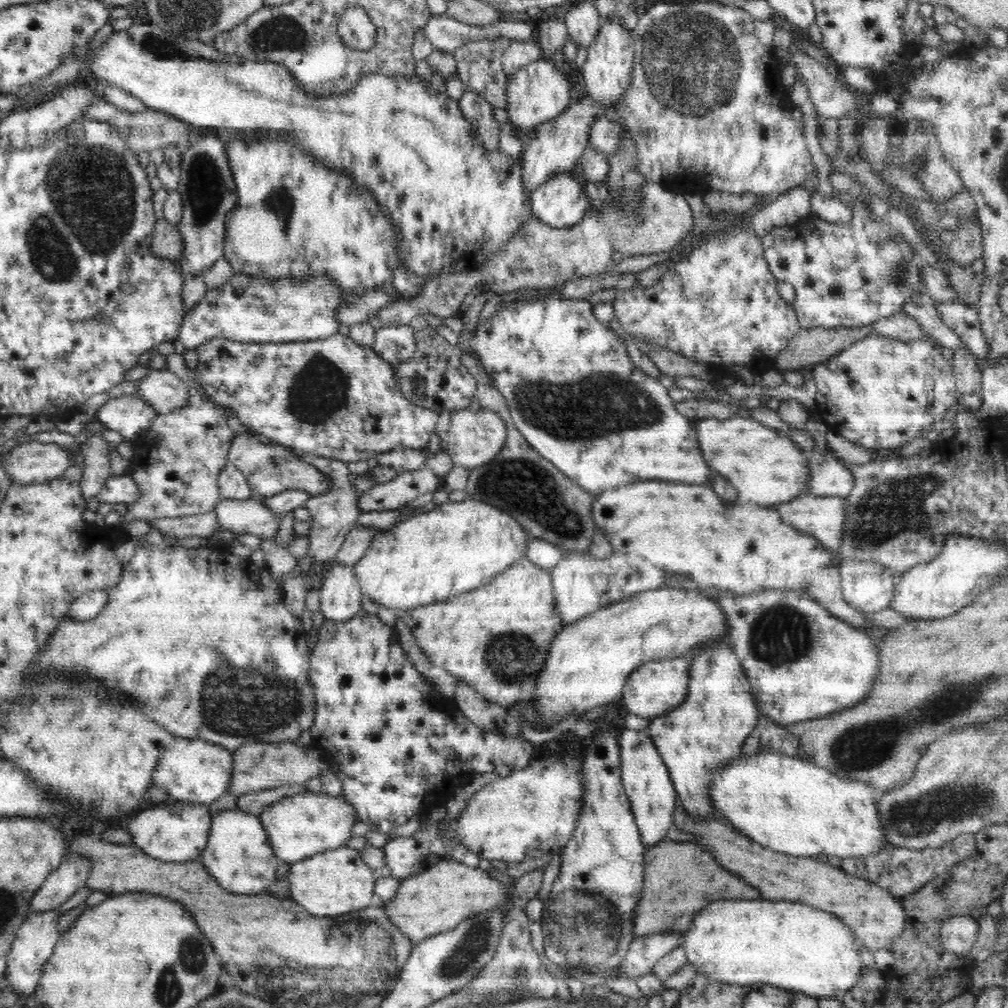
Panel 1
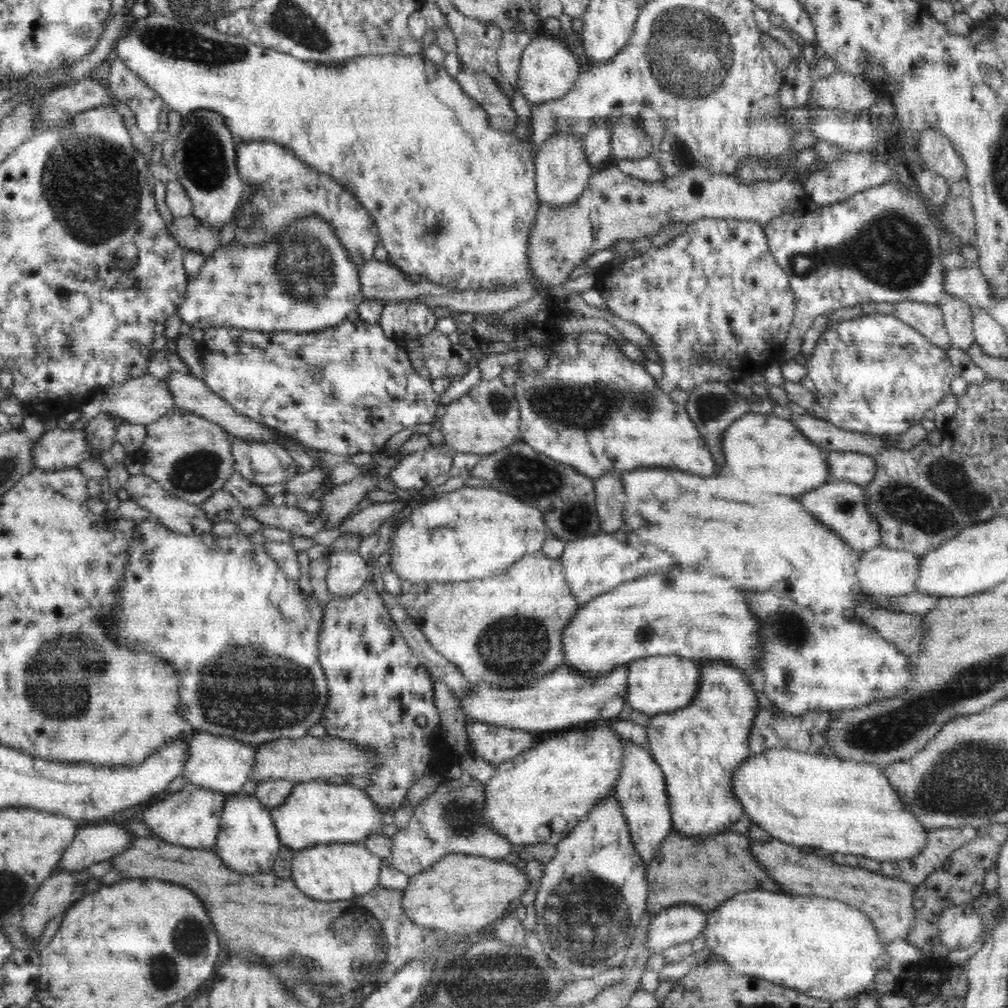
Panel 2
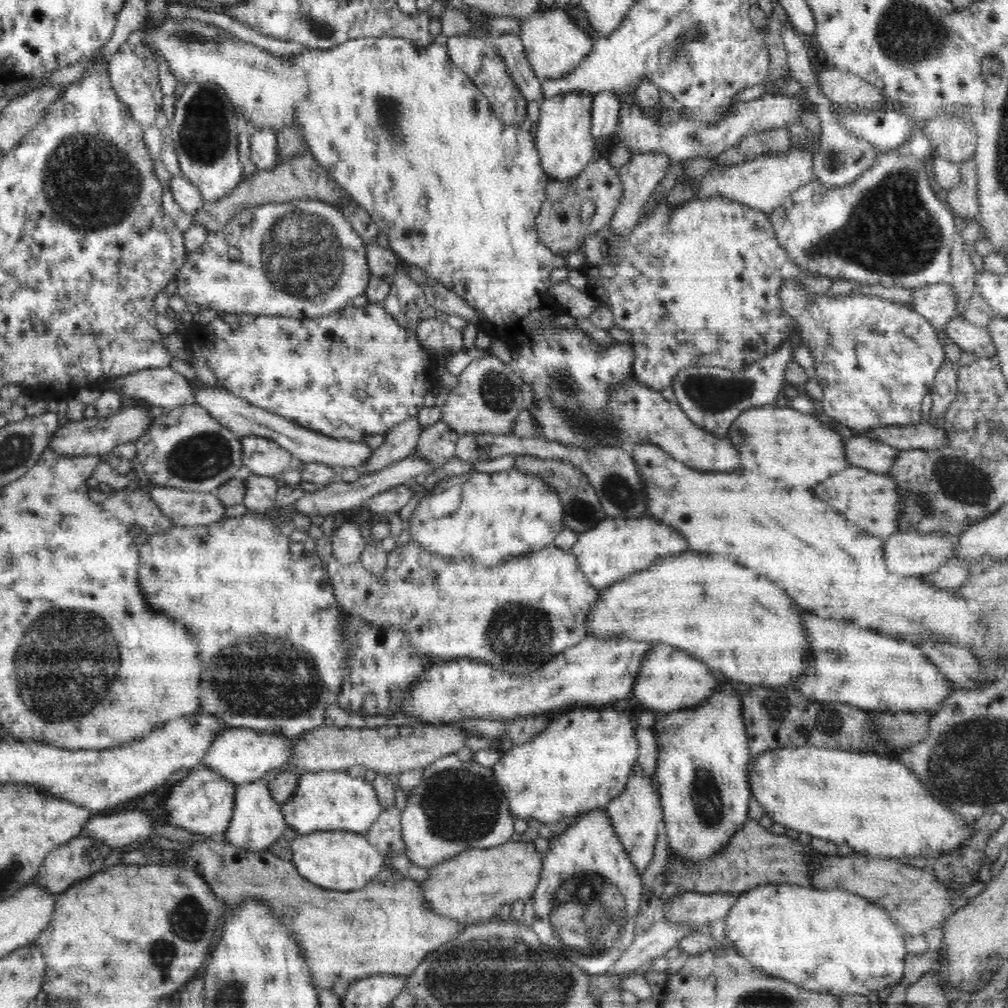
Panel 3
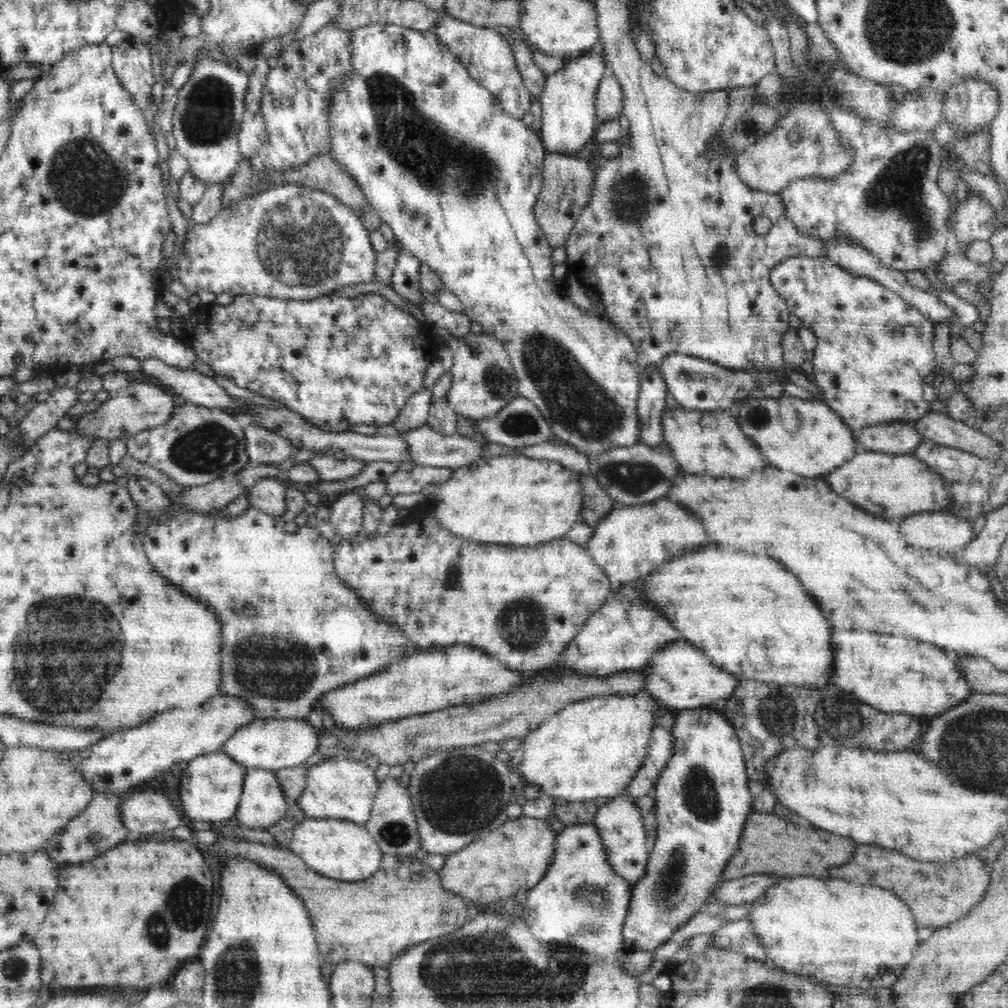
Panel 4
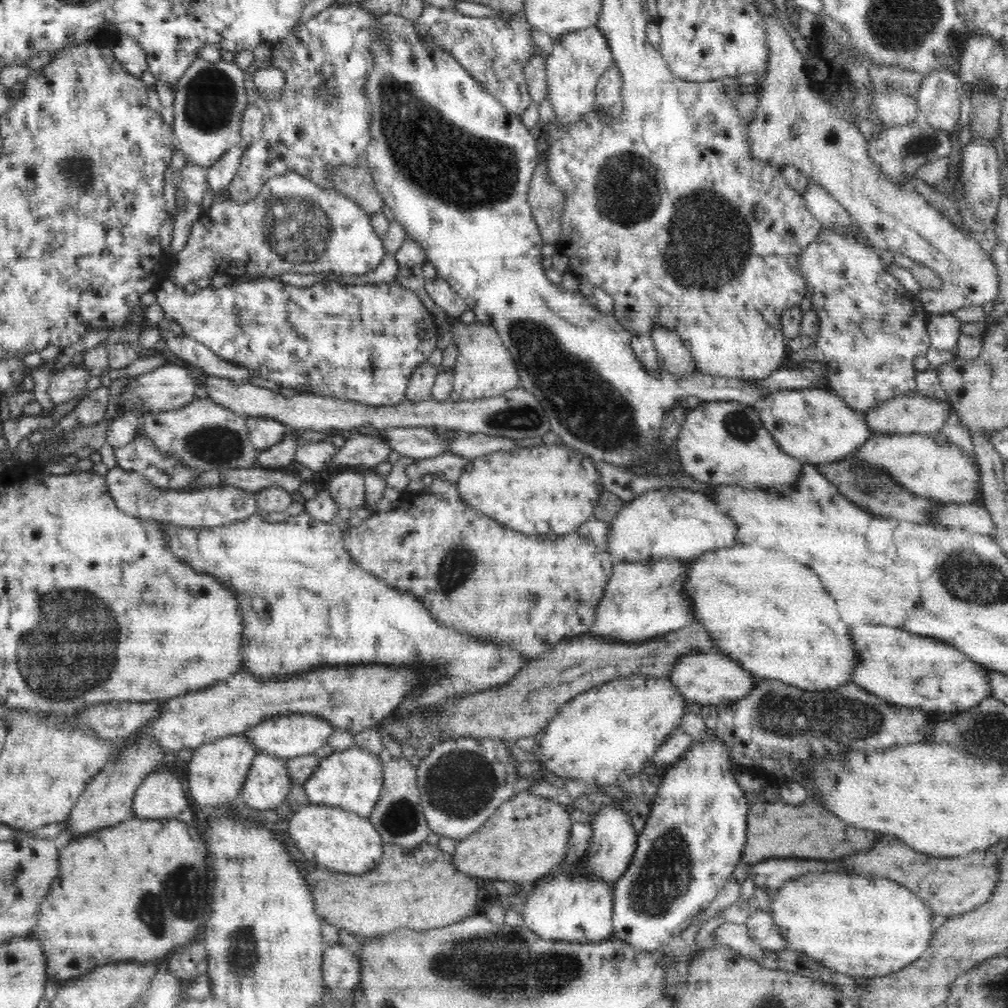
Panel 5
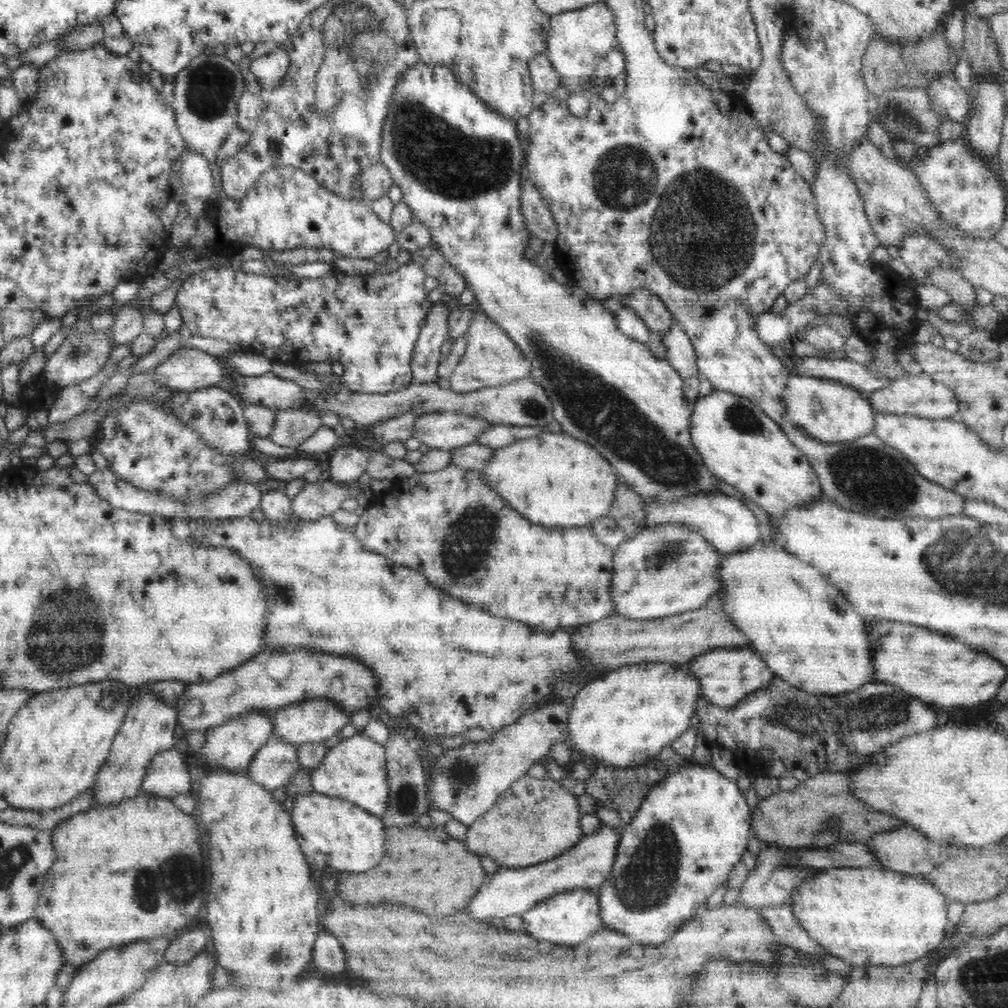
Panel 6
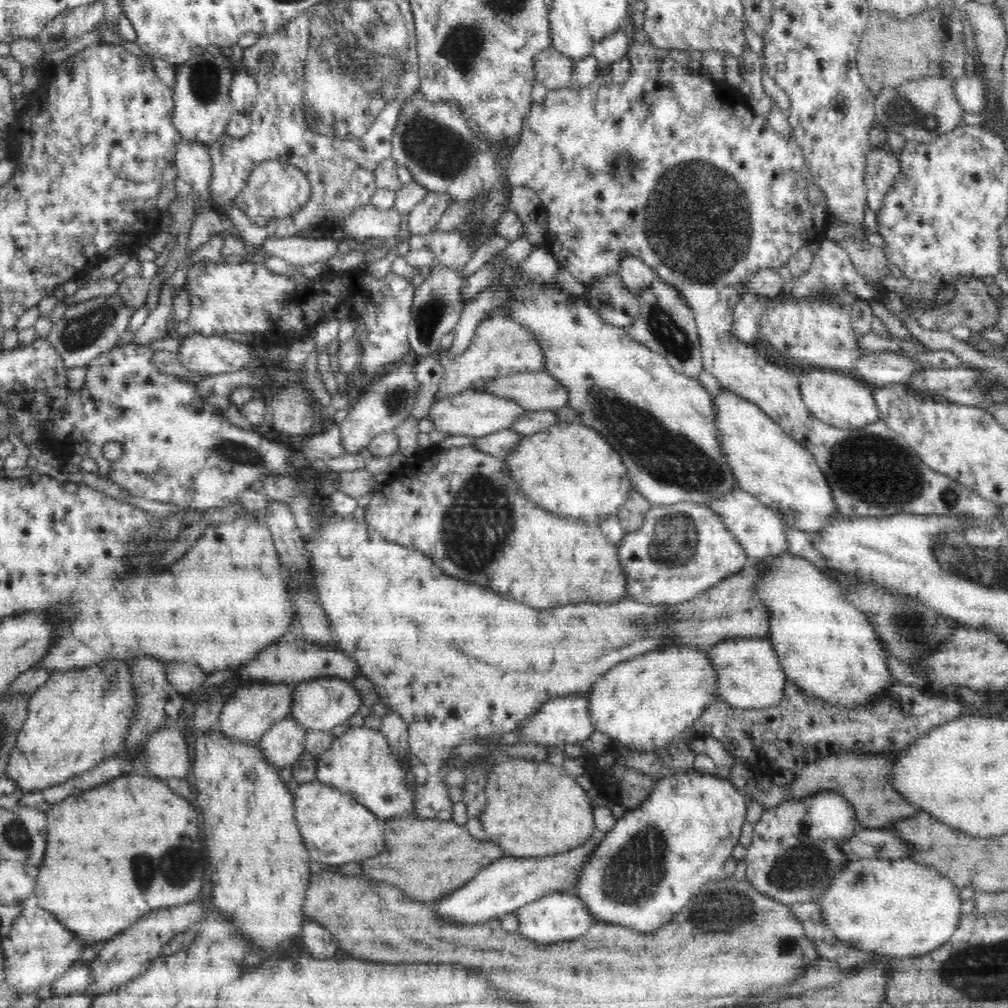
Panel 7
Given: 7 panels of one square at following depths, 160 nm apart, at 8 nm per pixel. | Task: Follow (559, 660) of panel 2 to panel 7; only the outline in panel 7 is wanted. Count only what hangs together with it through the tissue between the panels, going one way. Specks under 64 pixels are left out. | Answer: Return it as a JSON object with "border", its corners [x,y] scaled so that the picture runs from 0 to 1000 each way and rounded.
{"border":[[[429,441],[424,449],[403,456],[395,462],[388,478],[371,488],[363,504],[362,519],[384,538],[423,550],[438,568],[494,585],[530,603],[563,597],[598,598],[621,592],[623,575],[613,554],[614,542],[605,540],[593,519],[575,520],[524,500],[522,490],[504,467],[504,457],[480,449],[470,441],[443,445]]]}

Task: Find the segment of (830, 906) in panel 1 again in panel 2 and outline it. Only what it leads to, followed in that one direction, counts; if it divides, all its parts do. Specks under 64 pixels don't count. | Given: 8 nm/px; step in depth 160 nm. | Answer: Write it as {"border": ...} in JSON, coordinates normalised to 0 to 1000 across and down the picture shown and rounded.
{"border":[[[766,833],[745,835],[744,842],[756,862],[774,877],[775,885],[799,890],[823,891],[851,900],[863,910],[875,935],[883,937],[889,932],[899,932],[907,911],[907,878],[893,872],[881,870],[867,864],[828,856],[822,851],[813,850],[809,846],[800,847],[792,838],[780,837]]]}

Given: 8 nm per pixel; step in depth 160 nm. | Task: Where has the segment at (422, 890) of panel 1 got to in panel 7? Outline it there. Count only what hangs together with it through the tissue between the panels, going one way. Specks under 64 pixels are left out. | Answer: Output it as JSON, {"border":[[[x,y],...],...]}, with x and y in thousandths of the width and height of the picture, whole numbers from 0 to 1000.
{"border":[[[501,751],[489,761],[487,766],[484,768],[483,775],[484,776],[480,780],[481,789],[483,790],[483,799],[474,812],[482,825],[482,829],[485,831],[484,833],[492,836],[492,838],[496,838],[496,840],[500,842],[501,849],[528,851],[561,846],[576,837],[579,837],[583,831],[587,831],[587,828],[591,826],[589,821],[589,811],[587,811],[587,806],[590,801],[587,800],[585,792],[580,788],[580,784],[577,783],[575,779],[571,778],[570,771],[558,763],[558,761],[552,761],[544,756],[514,754]]]}

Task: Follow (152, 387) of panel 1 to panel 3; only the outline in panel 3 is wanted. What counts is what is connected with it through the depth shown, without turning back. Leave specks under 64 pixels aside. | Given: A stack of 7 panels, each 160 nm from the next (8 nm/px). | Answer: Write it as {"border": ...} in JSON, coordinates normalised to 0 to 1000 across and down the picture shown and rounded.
{"border":[[[194,376],[189,377],[188,382],[192,384],[192,401],[202,404],[216,420],[226,424],[232,432],[237,435],[241,433],[267,435],[286,446],[287,449],[290,449],[292,456],[295,458],[321,459],[334,465],[347,463],[355,465],[369,454],[369,444],[361,438],[331,435],[310,428],[298,423],[294,418],[252,403],[241,395],[232,393],[224,386],[206,385]]]}

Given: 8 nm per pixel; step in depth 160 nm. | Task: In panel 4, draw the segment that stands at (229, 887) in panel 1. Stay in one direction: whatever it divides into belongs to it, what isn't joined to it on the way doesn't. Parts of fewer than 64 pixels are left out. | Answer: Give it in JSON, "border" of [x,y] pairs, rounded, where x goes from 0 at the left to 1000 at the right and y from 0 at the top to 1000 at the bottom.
{"border":[[[246,763],[233,813],[246,821],[268,821],[285,805],[282,785],[272,764]]]}

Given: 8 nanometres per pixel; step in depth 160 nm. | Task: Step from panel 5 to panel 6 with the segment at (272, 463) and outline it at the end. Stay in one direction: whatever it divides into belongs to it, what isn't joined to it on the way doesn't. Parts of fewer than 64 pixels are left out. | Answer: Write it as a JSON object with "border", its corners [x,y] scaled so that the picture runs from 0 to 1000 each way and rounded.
{"border":[[[292,404],[273,407],[273,422],[267,434],[278,442],[296,445],[319,423],[319,408],[313,404]]]}

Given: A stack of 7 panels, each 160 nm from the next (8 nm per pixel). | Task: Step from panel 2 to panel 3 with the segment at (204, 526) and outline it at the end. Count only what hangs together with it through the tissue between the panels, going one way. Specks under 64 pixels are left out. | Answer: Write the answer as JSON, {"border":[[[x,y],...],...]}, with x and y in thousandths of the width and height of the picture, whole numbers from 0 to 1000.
{"border":[[[150,480],[148,493],[169,514],[172,521],[202,522],[214,520],[227,506],[212,489],[187,488]]]}

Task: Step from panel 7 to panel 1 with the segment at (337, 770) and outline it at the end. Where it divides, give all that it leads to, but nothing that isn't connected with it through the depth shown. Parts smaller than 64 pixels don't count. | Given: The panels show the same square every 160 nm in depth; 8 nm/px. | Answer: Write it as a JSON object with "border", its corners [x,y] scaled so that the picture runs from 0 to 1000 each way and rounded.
{"border":[[[307,784],[279,792],[264,801],[256,811],[262,818],[272,848],[276,853],[288,857],[311,850],[322,843],[341,840],[349,831],[349,821],[353,817],[353,804],[343,795],[343,791],[339,791],[339,788],[327,790]]]}

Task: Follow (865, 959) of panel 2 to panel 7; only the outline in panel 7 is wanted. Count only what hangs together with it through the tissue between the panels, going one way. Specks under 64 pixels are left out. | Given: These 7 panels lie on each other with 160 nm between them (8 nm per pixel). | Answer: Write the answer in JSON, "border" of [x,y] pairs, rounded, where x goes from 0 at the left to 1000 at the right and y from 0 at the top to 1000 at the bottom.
{"border":[[[854,851],[837,857],[812,898],[823,926],[843,939],[882,950],[907,950],[943,933],[955,911],[952,882],[938,868],[905,852]]]}

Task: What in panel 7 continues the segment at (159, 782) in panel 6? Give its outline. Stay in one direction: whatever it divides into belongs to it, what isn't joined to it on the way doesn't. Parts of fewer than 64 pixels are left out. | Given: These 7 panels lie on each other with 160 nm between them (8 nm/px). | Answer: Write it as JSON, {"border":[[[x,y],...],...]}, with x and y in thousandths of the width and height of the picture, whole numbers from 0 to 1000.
{"border":[[[177,719],[155,723],[143,738],[143,767],[165,776],[166,772],[189,773],[188,750]]]}

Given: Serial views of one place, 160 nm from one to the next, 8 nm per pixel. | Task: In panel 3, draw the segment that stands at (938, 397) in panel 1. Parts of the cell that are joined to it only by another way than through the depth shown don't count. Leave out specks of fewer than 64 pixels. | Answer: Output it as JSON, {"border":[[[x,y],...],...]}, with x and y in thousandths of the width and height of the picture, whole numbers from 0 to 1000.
{"border":[[[788,277],[776,280],[772,290],[774,308],[789,318],[796,341],[808,352],[810,377],[816,387],[812,406],[846,429],[863,425],[910,422],[915,418],[915,396],[924,387],[927,374],[938,355],[929,326],[898,302],[883,300],[865,293],[810,293],[804,297],[801,288]]]}

